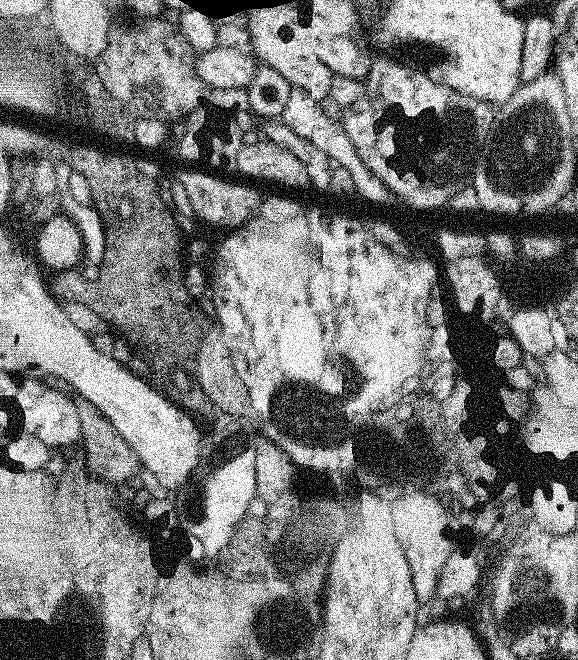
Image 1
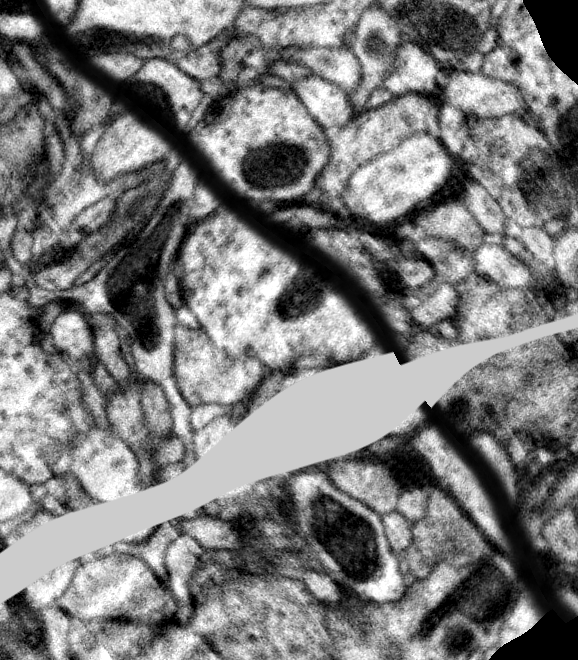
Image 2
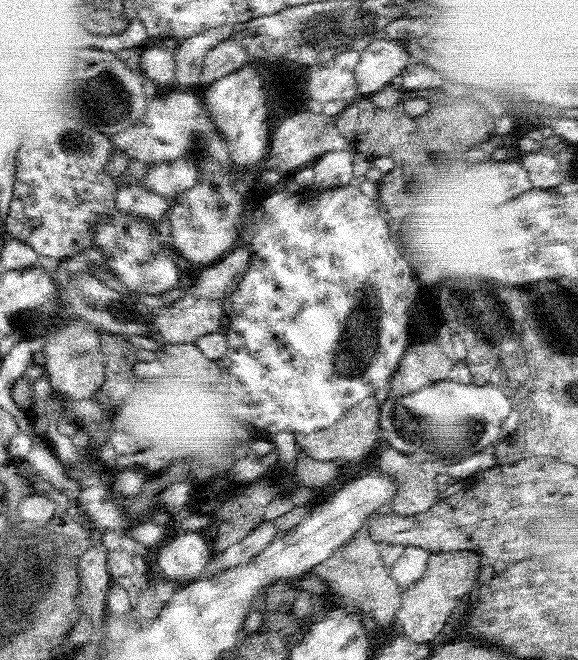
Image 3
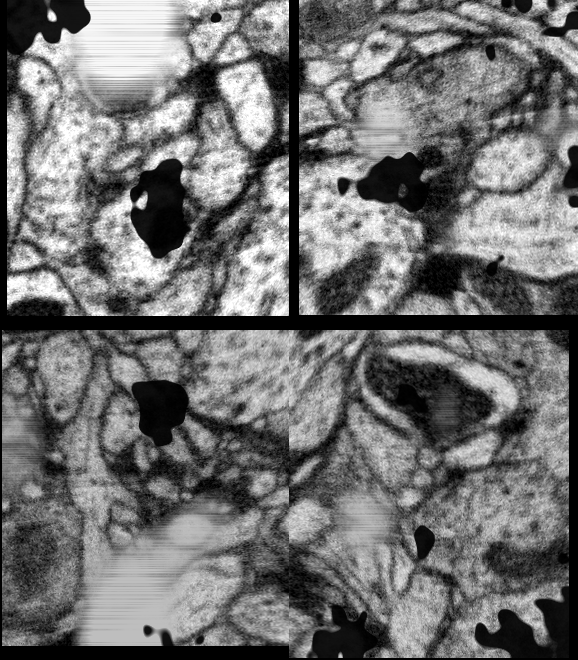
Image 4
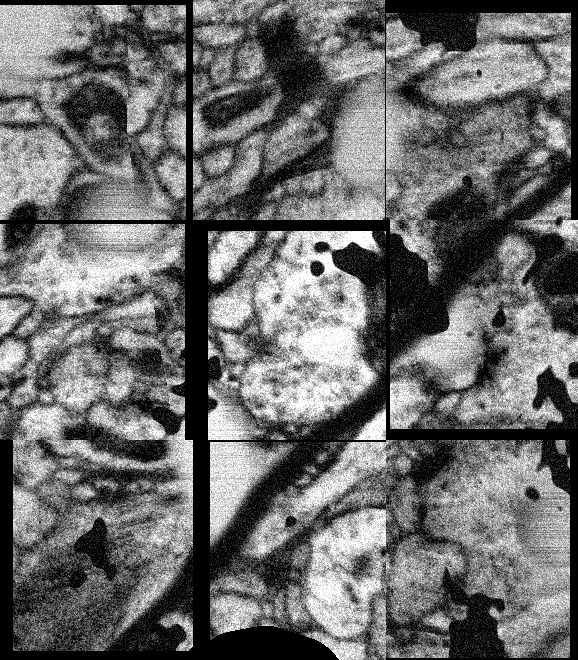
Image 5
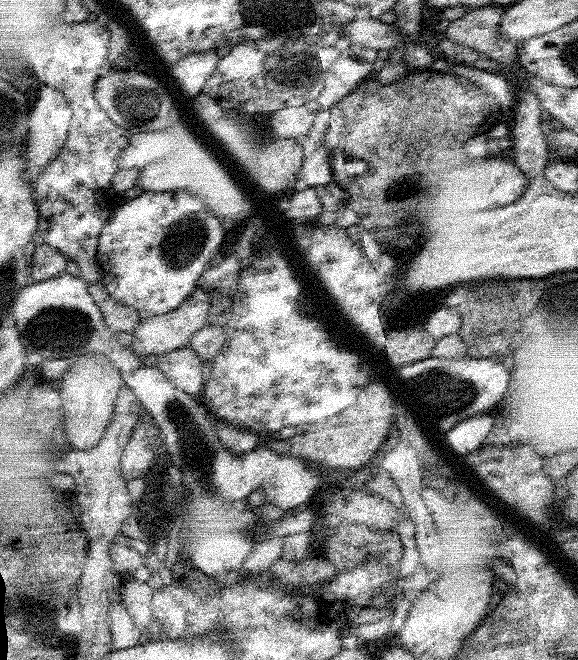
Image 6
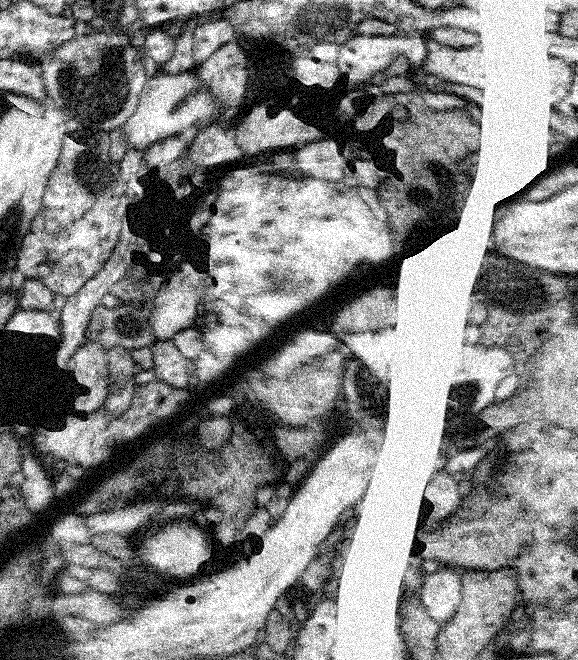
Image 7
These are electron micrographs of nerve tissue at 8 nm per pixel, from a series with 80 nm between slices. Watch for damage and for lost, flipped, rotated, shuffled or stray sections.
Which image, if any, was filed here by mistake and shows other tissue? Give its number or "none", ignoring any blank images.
none

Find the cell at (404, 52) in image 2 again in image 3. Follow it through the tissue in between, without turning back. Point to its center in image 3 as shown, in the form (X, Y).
(157, 64)

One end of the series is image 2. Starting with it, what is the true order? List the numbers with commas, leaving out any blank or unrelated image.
2, 6, 4, 3, 7, 1, 5

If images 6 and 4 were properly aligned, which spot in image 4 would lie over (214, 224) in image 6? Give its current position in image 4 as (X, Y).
(205, 203)

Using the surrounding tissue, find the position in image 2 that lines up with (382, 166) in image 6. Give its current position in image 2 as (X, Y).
(473, 379)

